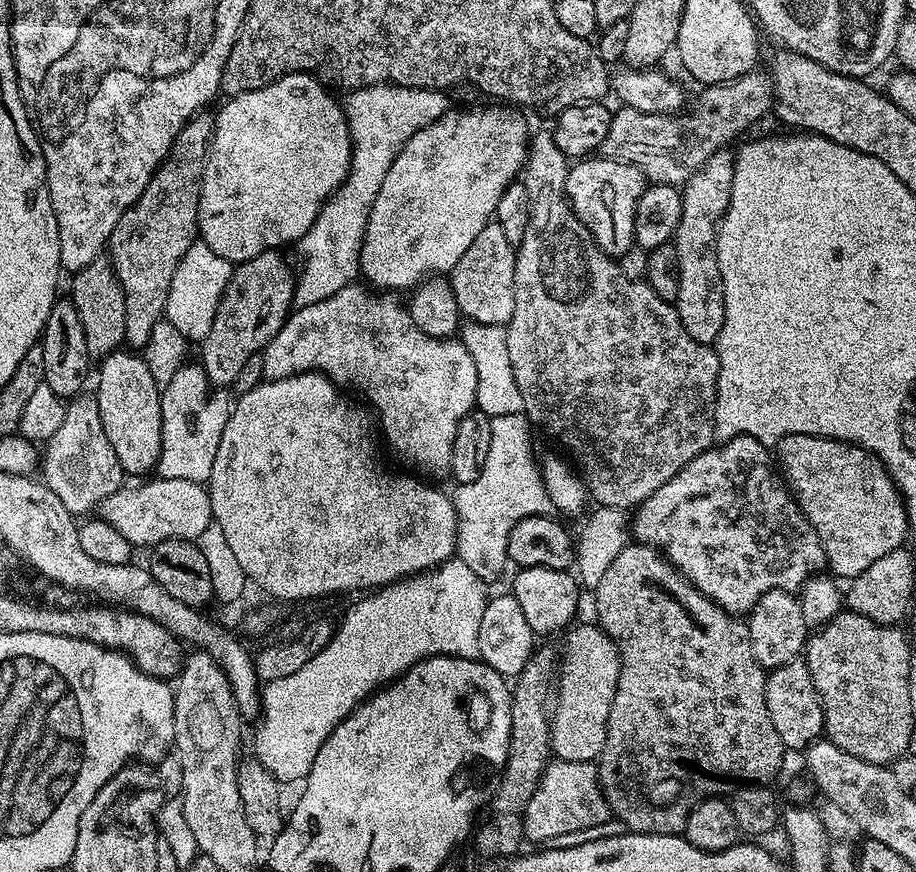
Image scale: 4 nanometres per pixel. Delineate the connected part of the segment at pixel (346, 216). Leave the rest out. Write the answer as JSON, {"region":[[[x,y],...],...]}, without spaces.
{"region":[[[353,88],[345,96],[348,97],[343,97],[342,107],[352,139],[352,165],[348,177],[329,196],[318,218],[314,218],[314,226],[310,226],[308,233],[295,245],[294,251],[300,255],[300,268],[298,264],[295,273],[295,303],[301,308],[338,294],[338,290],[357,279],[360,247],[374,198],[403,146],[396,144],[396,140],[372,140],[372,96],[368,96],[365,88]]]}

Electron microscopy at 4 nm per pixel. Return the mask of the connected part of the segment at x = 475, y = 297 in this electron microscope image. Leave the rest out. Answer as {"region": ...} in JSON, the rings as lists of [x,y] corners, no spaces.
{"region":[[[489,222],[474,242],[458,258],[452,267],[450,283],[454,298],[460,307],[461,317],[479,324],[507,325],[514,314],[514,266],[516,265],[516,248],[506,242],[502,226]]]}

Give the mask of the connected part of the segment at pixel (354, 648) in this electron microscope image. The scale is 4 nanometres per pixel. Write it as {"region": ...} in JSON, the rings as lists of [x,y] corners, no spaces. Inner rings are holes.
{"region":[[[453,558],[431,568],[429,572],[419,572],[416,576],[409,576],[407,580],[386,584],[360,598],[365,600],[358,601],[345,614],[344,621],[332,633],[332,641],[318,654],[314,654],[314,658],[310,658],[310,662],[306,662],[302,670],[287,678],[269,680],[263,685],[262,719],[255,725],[255,759],[259,760],[263,768],[270,770],[270,774],[274,774],[278,781],[303,782],[308,779],[310,766],[314,766],[314,758],[318,758],[318,750],[322,750],[322,742],[330,738],[340,720],[345,720],[373,692],[392,683],[419,660],[431,656],[477,659],[480,655],[478,625],[482,622],[482,610],[486,610],[490,599],[490,592],[484,588],[487,588],[485,580],[478,578],[478,574],[474,574],[474,570],[466,566],[466,562]]]}

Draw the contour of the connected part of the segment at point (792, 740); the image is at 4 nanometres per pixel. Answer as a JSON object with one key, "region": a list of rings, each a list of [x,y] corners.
{"region":[[[797,658],[771,669],[764,681],[764,689],[770,722],[774,722],[774,730],[778,730],[778,738],[782,738],[785,749],[804,750],[821,739],[824,731],[822,702],[818,698],[818,690],[814,690],[814,678],[810,678],[807,660]]]}

